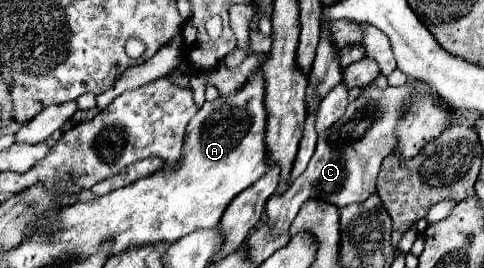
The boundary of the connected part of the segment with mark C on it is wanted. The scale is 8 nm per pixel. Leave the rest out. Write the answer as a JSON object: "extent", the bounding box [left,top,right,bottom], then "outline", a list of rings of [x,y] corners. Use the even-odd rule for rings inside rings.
{"extent":[267,82,429,236],"outline":[[[407,82],[401,88],[389,86],[383,92],[379,88],[367,88],[363,96],[347,106],[347,112],[339,122],[325,130],[325,134],[319,134],[317,150],[307,170],[289,186],[285,194],[271,196],[267,200],[267,226],[273,230],[273,236],[289,236],[293,218],[297,216],[301,204],[309,198],[331,202],[341,208],[353,202],[365,202],[371,194],[375,194],[379,166],[383,158],[389,156],[389,146],[393,146],[393,122],[397,122],[397,114],[401,114],[401,102],[405,102],[409,90],[429,92],[429,86],[423,82]]]}

